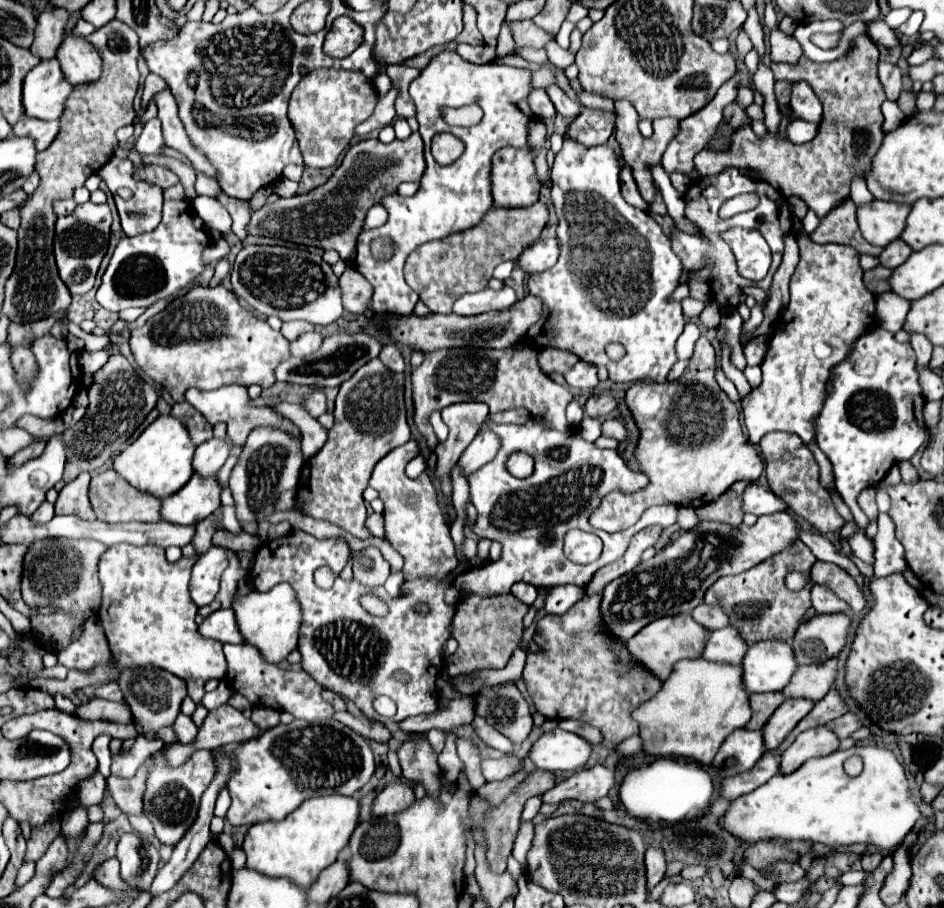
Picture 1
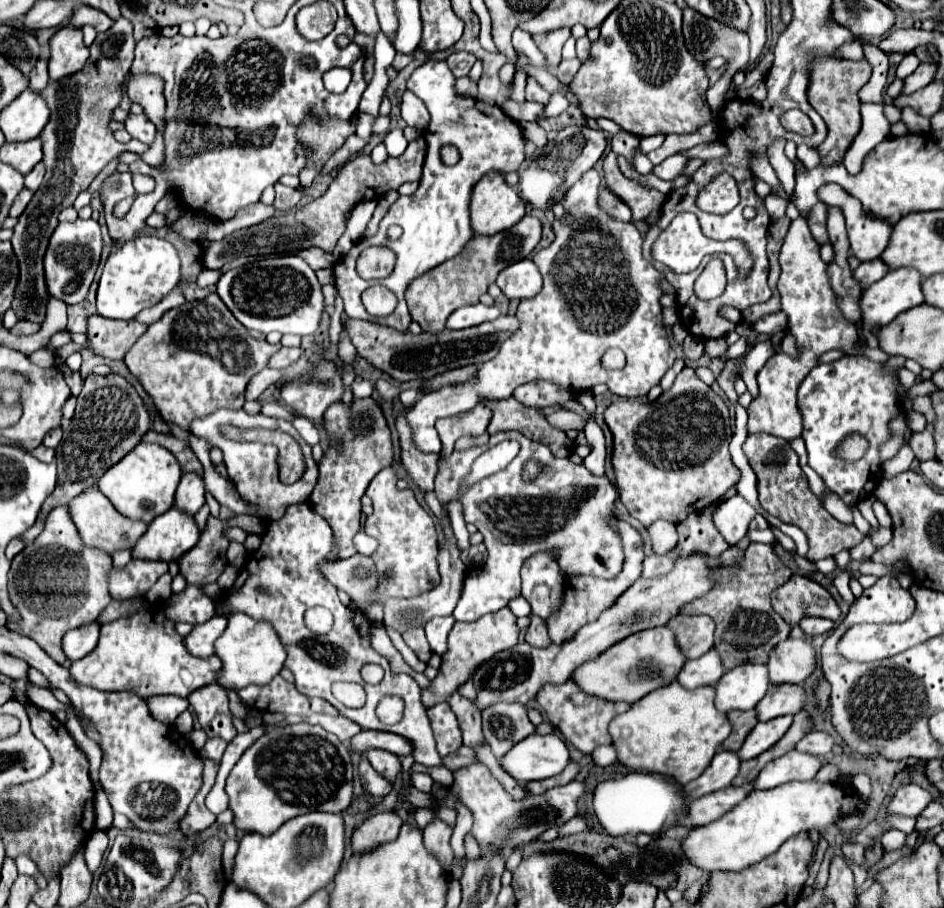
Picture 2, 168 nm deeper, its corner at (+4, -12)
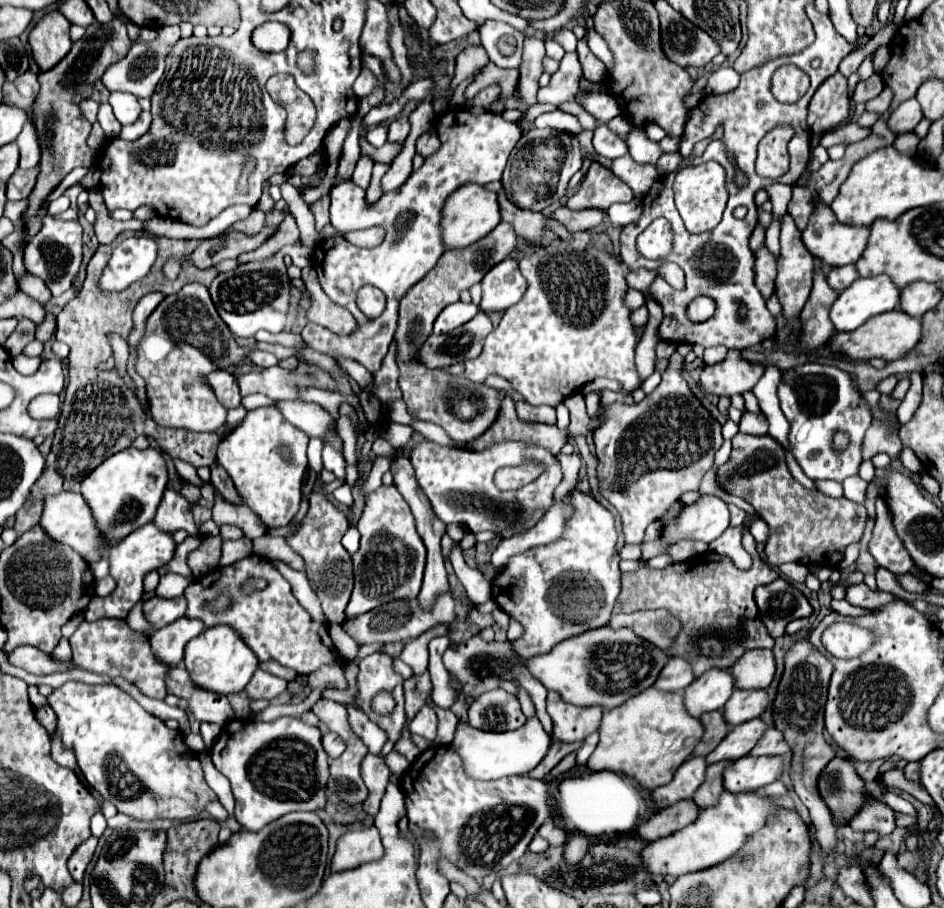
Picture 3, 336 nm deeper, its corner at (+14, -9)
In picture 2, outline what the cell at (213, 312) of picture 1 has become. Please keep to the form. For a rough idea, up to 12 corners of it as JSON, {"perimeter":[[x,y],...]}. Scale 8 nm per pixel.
{"perimeter":[[220,296],[150,324],[124,362],[182,430],[242,408],[280,344]]}

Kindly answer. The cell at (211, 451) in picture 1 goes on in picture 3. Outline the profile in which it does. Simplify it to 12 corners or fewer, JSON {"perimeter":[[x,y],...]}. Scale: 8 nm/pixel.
{"perimeter":[[174,489],[164,491],[158,515],[162,531],[200,535],[190,503]]}

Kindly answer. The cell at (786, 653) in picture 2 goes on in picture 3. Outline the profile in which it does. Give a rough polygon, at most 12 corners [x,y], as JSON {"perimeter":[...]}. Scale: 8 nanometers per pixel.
{"perimeter":[[746,651],[730,669],[736,689],[766,689],[774,655]]}

